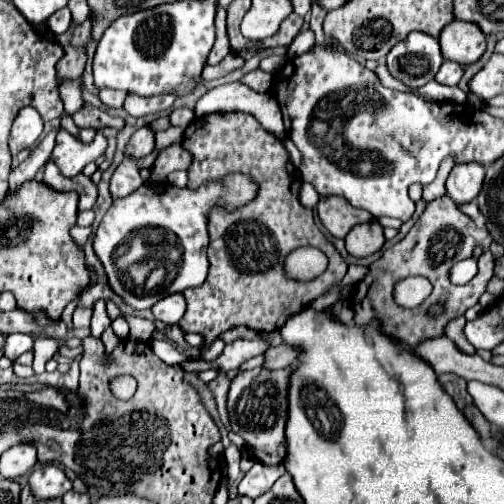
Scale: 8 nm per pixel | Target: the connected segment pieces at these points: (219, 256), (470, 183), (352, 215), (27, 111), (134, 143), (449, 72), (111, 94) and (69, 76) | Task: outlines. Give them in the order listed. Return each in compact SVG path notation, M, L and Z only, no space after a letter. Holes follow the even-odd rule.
M245 112L199 116L187 126L183 146L193 154L193 162L187 170L189 188L199 188L205 180L219 180L229 172L247 172L259 184L259 194L251 204L233 212L213 208L209 216L209 276L199 288L187 288L183 292L187 312L179 326L185 332L205 336L209 346L219 334L233 326L247 326L257 332L279 330L291 316L307 308L345 276L347 264L339 254L335 262L337 250L315 226L313 210L299 202L299 188L303 184L301 172L293 166L283 142L267 132L255 116ZM299 246L319 248L329 258L327 270L307 284L287 280L283 274L285 256Z
M477 162L467 164L455 164L449 178L447 178L447 194L455 204L467 204L471 202L483 184L485 168Z
M321 196L319 204L317 204L317 214L319 214L319 220L323 222L323 226L335 238L345 238L353 226L371 220L369 212L353 208L341 196Z
M31 106L21 108L21 112L17 114L13 128L11 128L11 138L9 138L11 154L31 148L37 142L37 138L41 136L41 132L43 132L41 116Z
M143 126L133 134L133 138L129 140L125 152L129 156L137 156L139 158L139 156L151 154L153 150L155 150L155 132L149 126Z
M445 60L435 76L435 80L439 84L445 84L445 86L457 86L457 82L461 80L463 76L463 66L457 64L457 62L451 62L451 60Z
M101 90L99 92L101 102L111 108L121 108L125 102L125 96L127 96L127 92L121 92L121 90Z
M69 44L65 48L65 56L63 60L57 64L57 72L61 80L73 80L79 78L85 70L85 62L87 62L87 48L85 46L73 46Z

